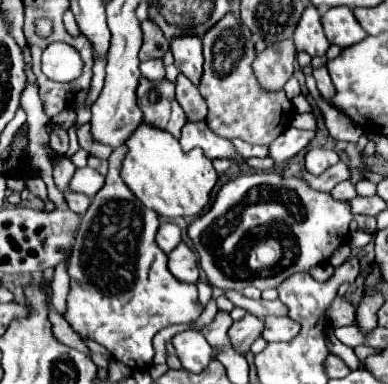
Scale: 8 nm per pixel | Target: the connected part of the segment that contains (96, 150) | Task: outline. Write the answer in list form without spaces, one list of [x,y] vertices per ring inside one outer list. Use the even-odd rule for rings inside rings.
[[[85,123],[77,129],[77,137],[79,137],[80,147],[85,149],[91,156],[107,160],[113,151],[111,147],[93,140],[90,134],[90,123]]]

